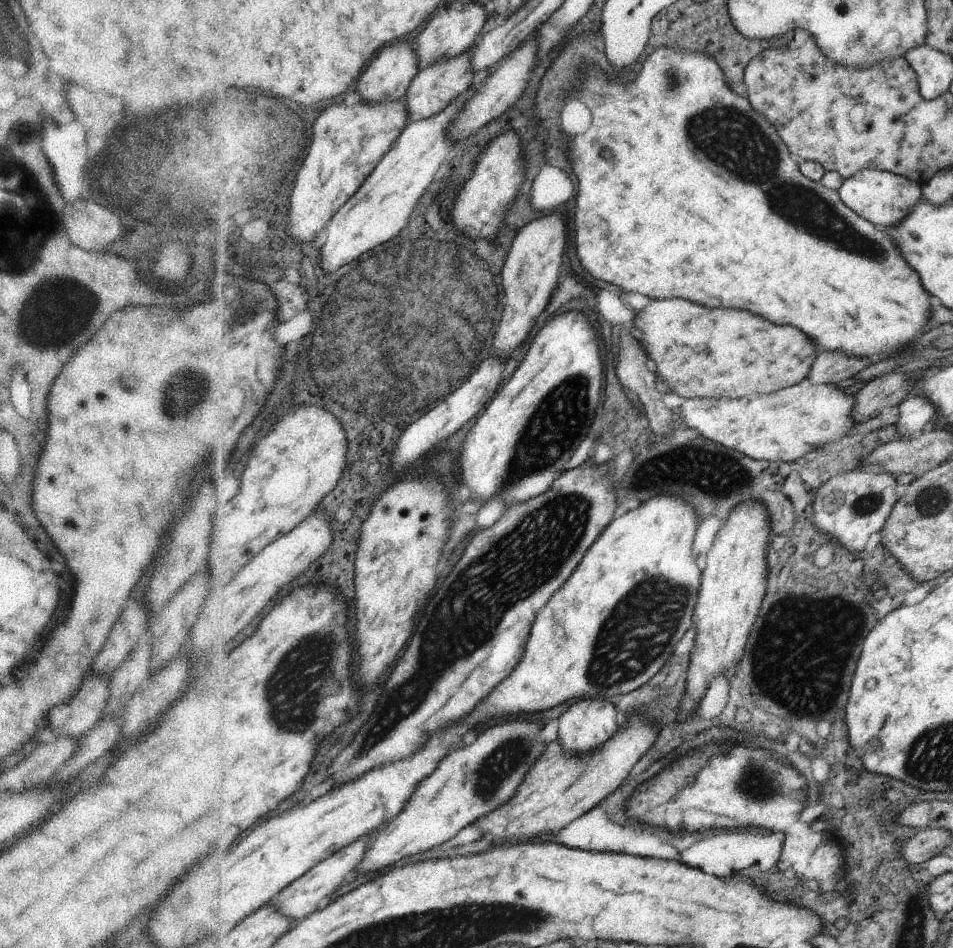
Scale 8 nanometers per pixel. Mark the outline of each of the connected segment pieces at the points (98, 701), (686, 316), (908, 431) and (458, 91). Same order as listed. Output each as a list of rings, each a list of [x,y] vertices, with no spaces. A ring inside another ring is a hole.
[[[88,674],[82,680],[80,690],[64,702],[48,710],[48,728],[54,735],[78,738],[88,734],[88,731],[100,721],[100,716],[110,698],[110,677],[105,679]]]
[[[674,298],[674,300],[652,300],[646,308],[642,308],[637,315],[634,315],[634,320],[632,320],[632,322],[634,322],[634,326],[640,330],[640,334],[642,334],[642,338],[640,338],[638,344],[640,344],[642,352],[646,354],[646,358],[651,361],[649,365],[651,365],[653,376],[658,376],[658,378],[666,384],[668,391],[677,394],[681,400],[694,398],[694,396],[698,396],[698,398],[700,398],[700,396],[716,396],[716,394],[726,398],[730,397],[731,399],[740,397],[750,399],[752,396],[756,396],[756,394],[776,392],[776,390],[780,390],[780,388],[798,384],[798,382],[808,374],[808,368],[810,368],[810,364],[814,362],[814,358],[816,358],[816,354],[818,354],[818,350],[808,344],[808,338],[804,338],[804,334],[798,332],[798,330],[792,328],[792,326],[782,326],[782,328],[780,328],[780,326],[772,326],[770,322],[766,322],[766,320],[762,320],[762,318],[752,316],[750,312],[728,310],[728,308],[704,308],[704,306],[686,302],[686,300],[680,300],[680,298]]]
[[[912,396],[899,405],[900,417],[895,422],[900,436],[910,437],[919,434],[926,422],[934,416],[936,409],[926,398]]]
[[[470,46],[468,50],[464,50],[462,56],[458,58],[452,58],[452,60],[440,60],[432,66],[423,69],[418,78],[414,80],[412,88],[408,90],[406,98],[406,106],[408,106],[408,114],[410,114],[410,123],[424,120],[440,112],[444,112],[451,104],[454,104],[456,100],[474,84],[475,76],[474,70],[470,70],[470,60],[472,60],[472,48],[476,46]]]

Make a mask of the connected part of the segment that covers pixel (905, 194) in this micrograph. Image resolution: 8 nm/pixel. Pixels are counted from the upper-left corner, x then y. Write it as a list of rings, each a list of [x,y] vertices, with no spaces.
[[[860,170],[854,176],[843,180],[842,186],[837,189],[840,198],[846,203],[860,218],[868,218],[868,222],[876,224],[877,227],[888,226],[896,222],[898,218],[904,218],[904,210],[912,204],[918,204],[923,198],[922,185],[912,182],[904,176],[881,170]]]

